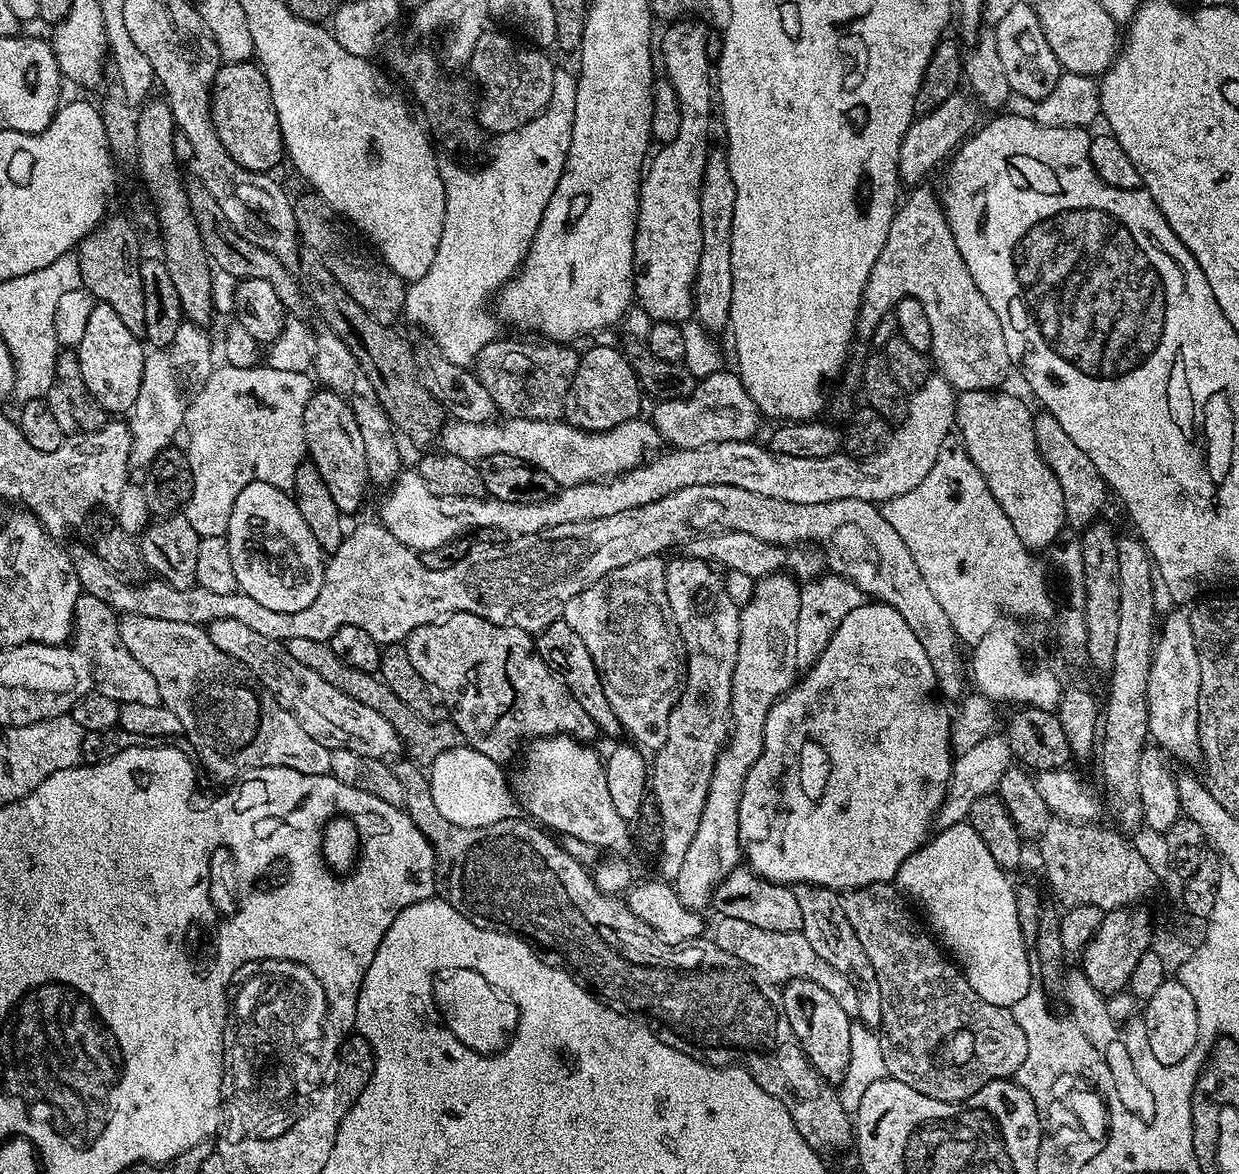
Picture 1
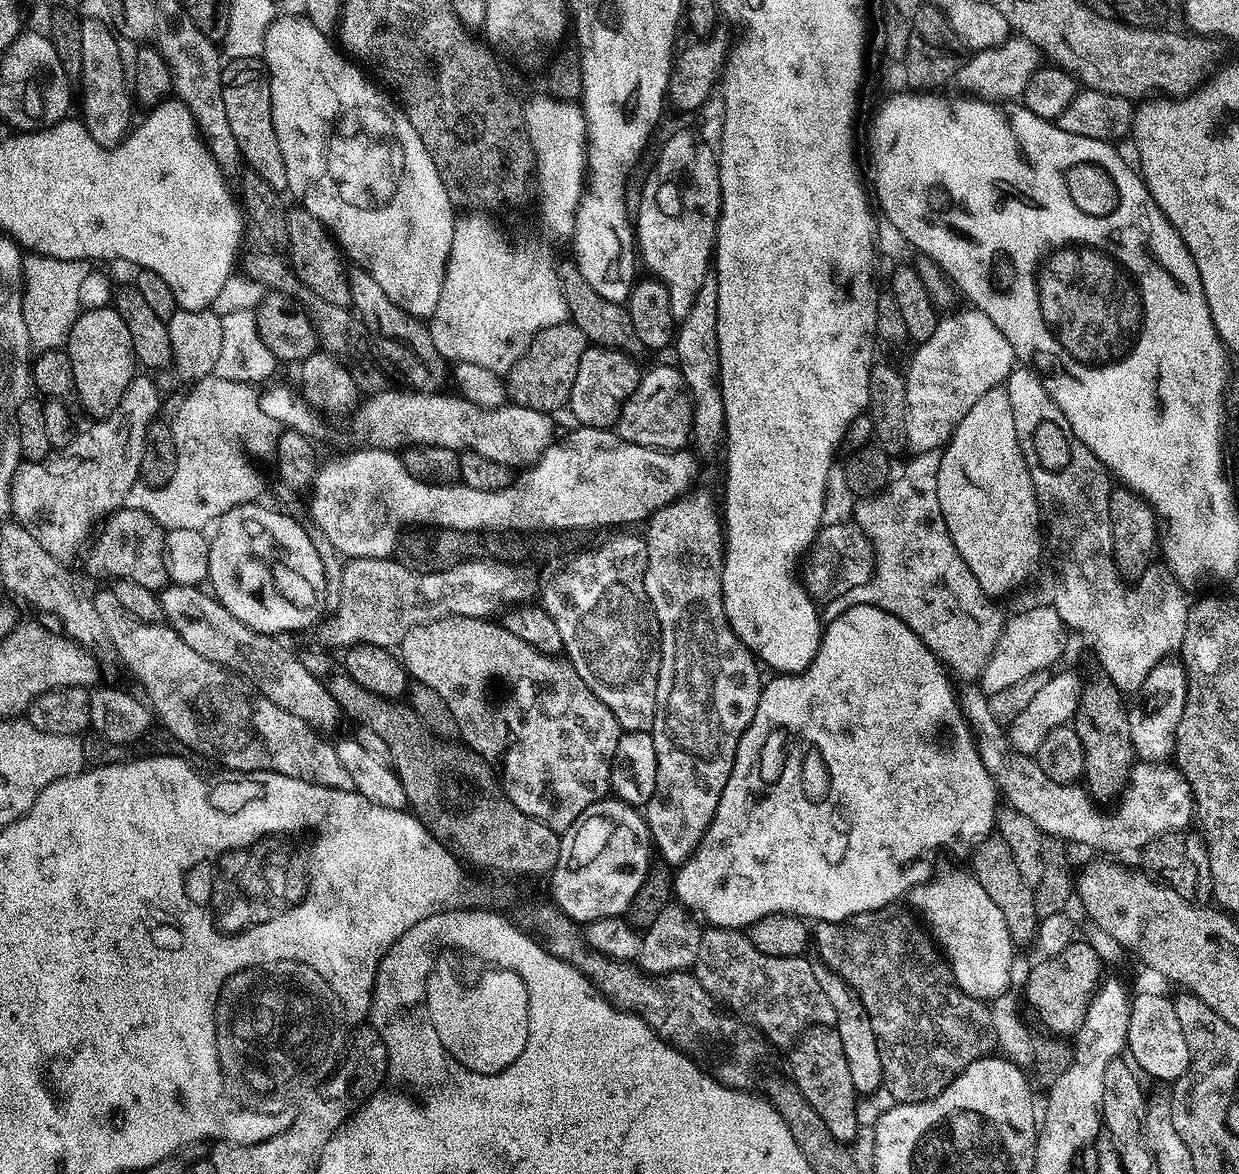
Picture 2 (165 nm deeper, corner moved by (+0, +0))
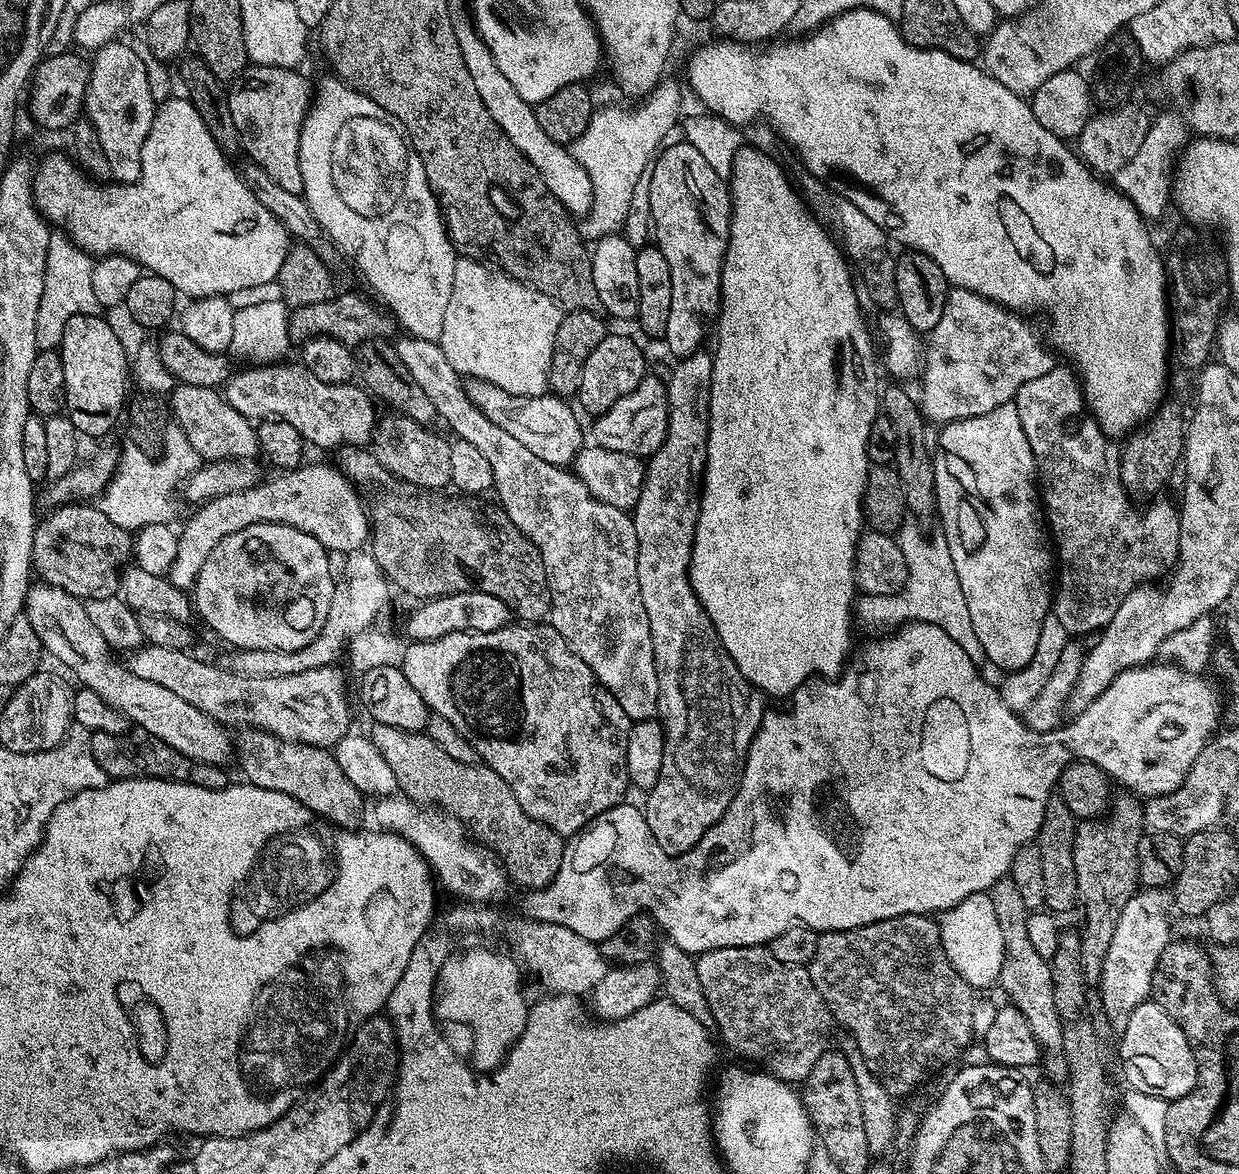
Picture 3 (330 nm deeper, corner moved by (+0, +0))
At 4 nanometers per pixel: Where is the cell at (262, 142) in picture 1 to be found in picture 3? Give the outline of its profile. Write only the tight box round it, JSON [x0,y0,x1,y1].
[226,64,314,194]

